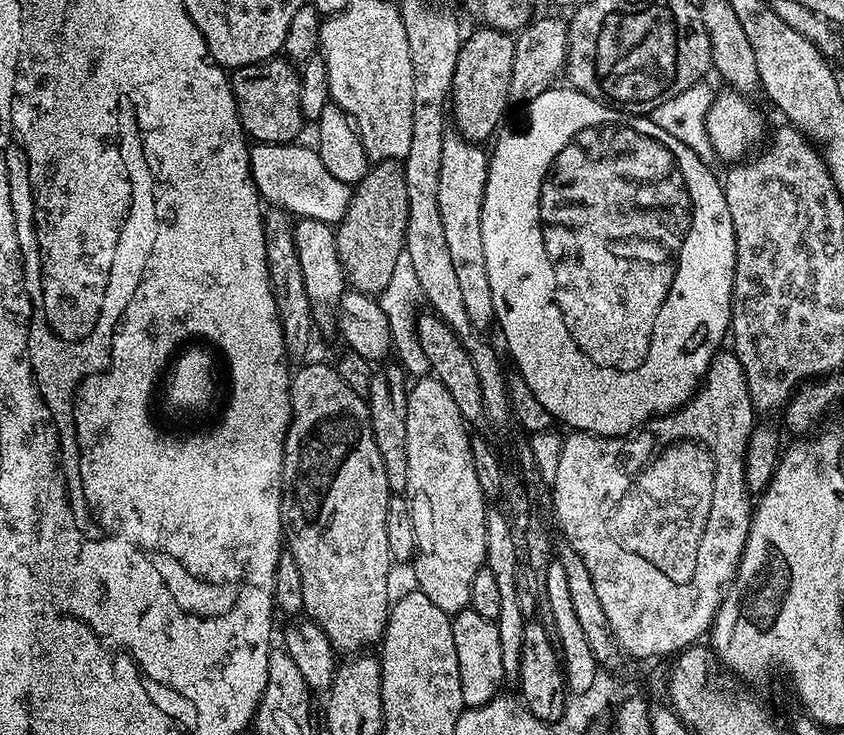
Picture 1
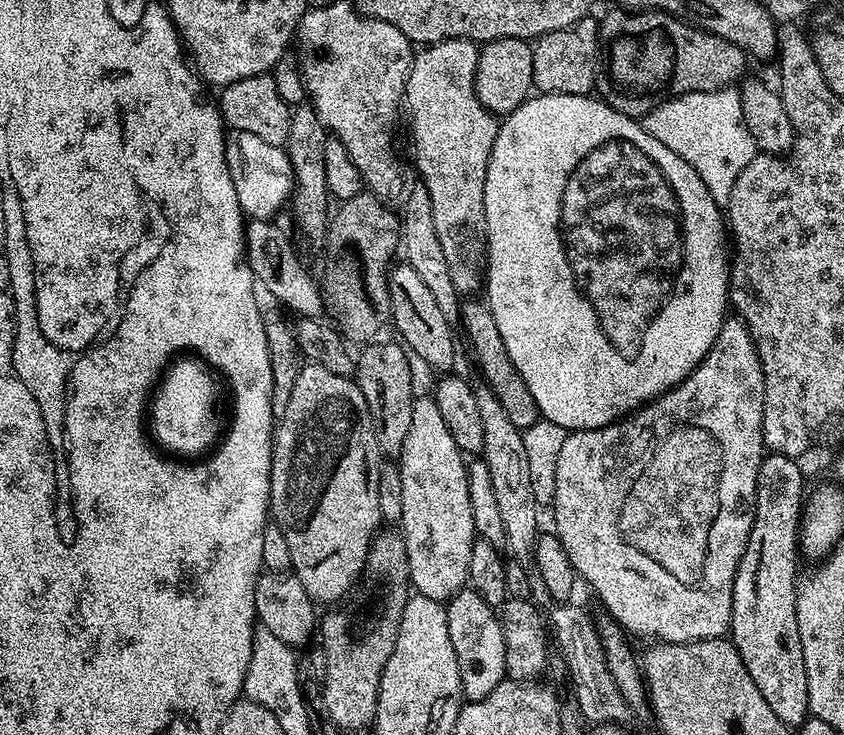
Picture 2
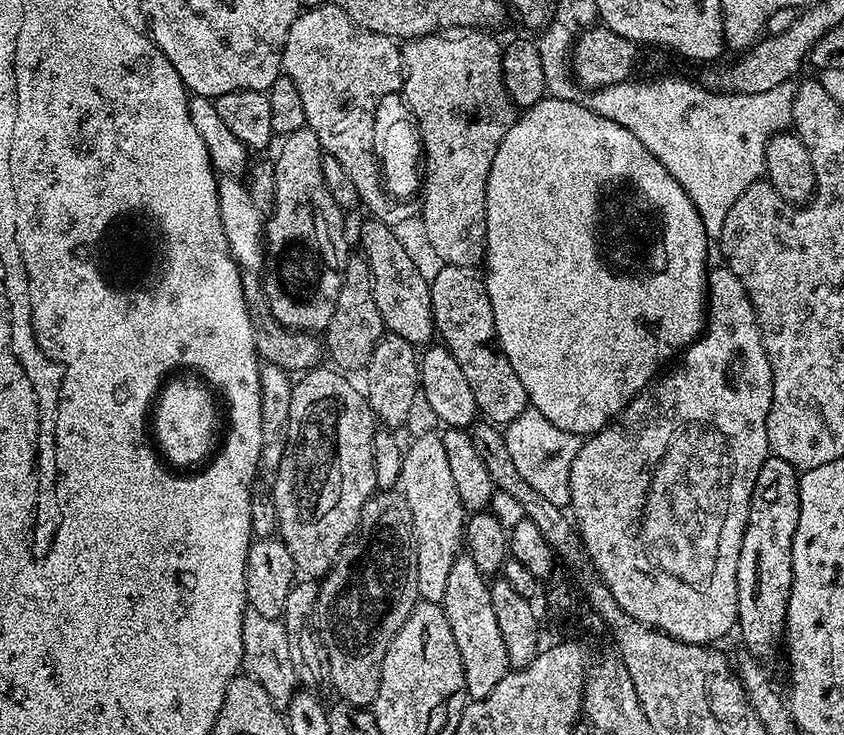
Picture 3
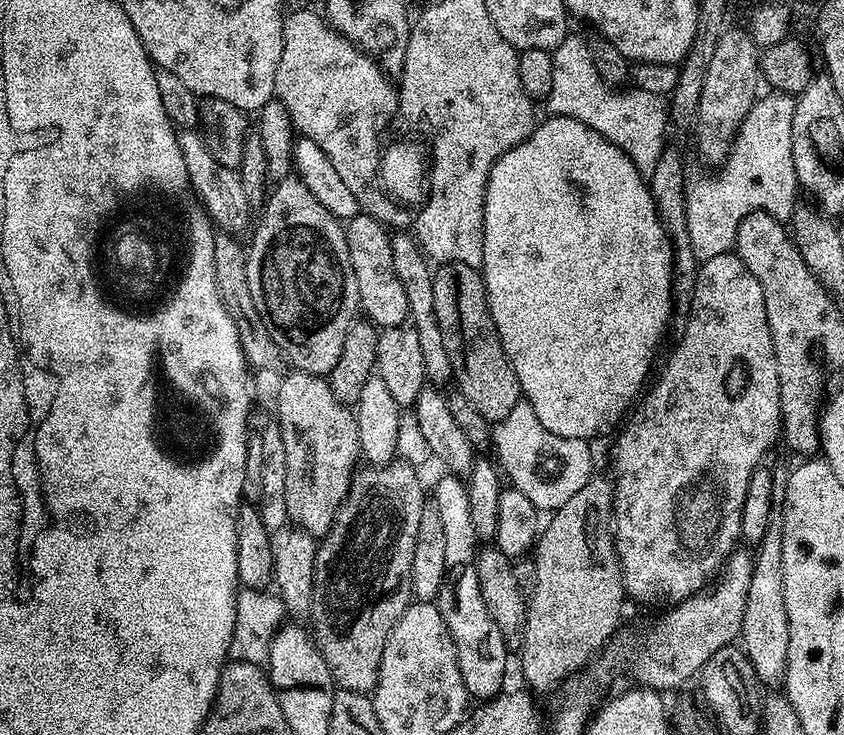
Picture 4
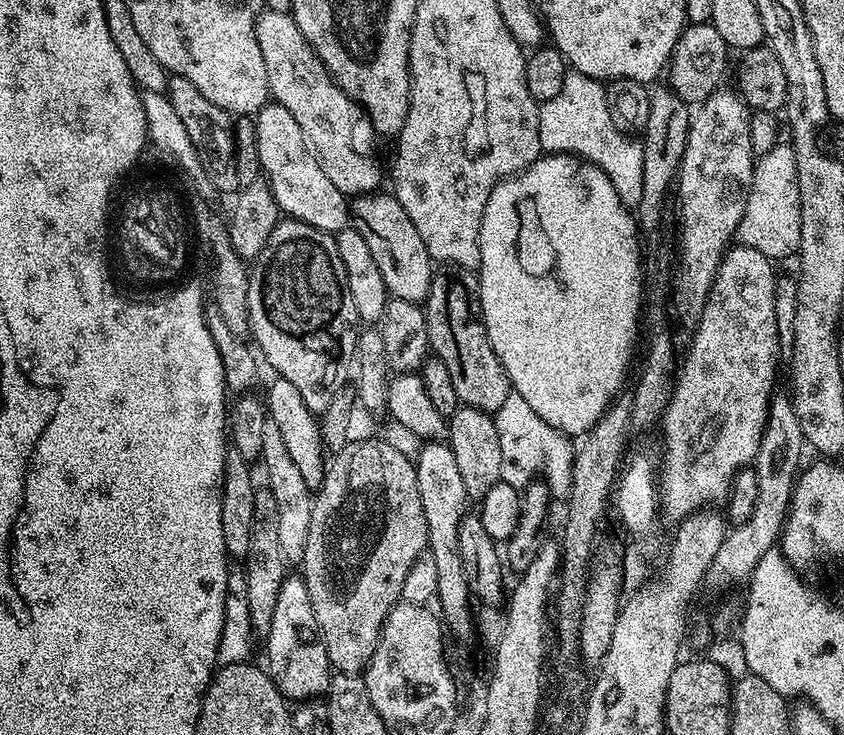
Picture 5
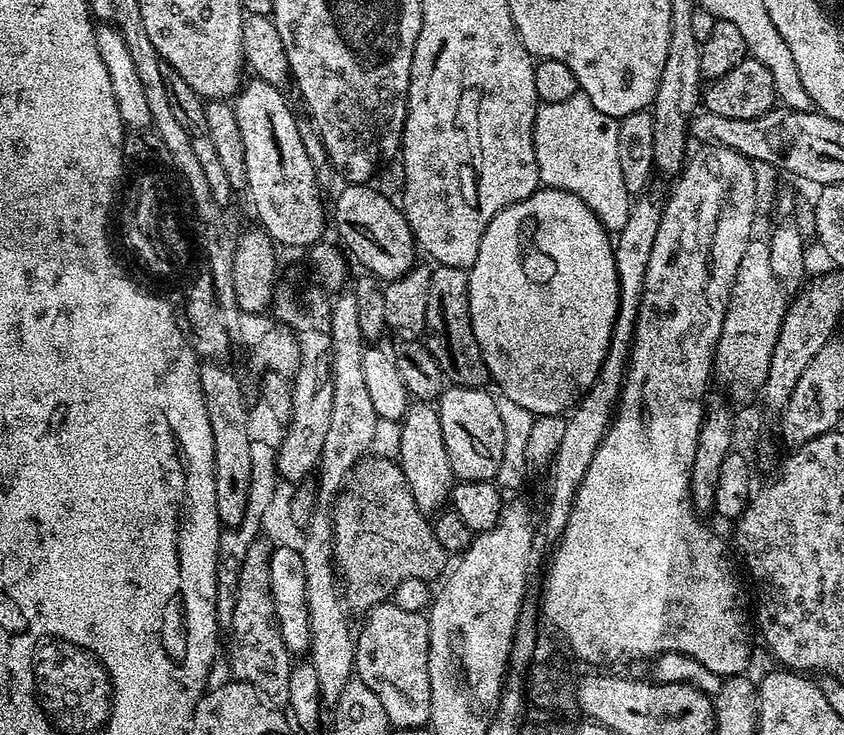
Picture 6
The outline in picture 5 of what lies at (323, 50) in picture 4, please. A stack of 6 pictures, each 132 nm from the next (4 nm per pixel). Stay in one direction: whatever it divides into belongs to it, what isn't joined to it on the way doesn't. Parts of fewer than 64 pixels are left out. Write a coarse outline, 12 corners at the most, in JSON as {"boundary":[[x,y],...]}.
{"boundary":[[289,13],[255,26],[271,99],[294,114],[326,178],[379,193],[356,152],[356,101]]}

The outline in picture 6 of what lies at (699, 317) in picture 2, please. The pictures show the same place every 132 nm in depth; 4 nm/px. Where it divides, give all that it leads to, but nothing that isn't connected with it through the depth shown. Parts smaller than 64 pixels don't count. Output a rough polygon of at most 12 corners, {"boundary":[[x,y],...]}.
{"boundary":[[541,187],[468,272],[491,383],[567,413],[622,301],[607,228]]}

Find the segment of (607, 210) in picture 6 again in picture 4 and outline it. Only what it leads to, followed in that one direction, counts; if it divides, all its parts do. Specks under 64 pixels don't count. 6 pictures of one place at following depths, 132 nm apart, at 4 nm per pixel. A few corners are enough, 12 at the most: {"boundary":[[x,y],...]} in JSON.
{"boundary":[[583,35],[552,53],[546,101],[645,178],[665,150],[661,97],[604,83]]}

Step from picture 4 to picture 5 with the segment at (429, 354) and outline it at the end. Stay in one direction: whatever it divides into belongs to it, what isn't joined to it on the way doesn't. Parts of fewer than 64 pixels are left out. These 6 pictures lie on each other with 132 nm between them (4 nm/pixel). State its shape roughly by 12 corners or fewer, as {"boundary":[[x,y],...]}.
{"boundary":[[395,195],[350,216],[389,295],[423,303],[434,261]]}

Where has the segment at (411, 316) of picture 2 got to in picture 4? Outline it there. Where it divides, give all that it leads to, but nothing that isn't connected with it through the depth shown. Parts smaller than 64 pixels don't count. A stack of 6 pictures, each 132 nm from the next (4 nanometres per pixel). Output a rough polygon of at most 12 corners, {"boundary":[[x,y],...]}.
{"boundary":[[344,224],[359,311],[377,329],[409,319],[389,229]]}

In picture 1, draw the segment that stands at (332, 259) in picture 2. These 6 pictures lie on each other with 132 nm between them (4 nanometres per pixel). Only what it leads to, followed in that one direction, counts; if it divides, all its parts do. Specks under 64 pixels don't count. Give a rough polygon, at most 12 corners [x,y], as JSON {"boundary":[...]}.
{"boundary":[[373,163],[335,225],[355,291],[379,294],[405,255],[404,165]]}

